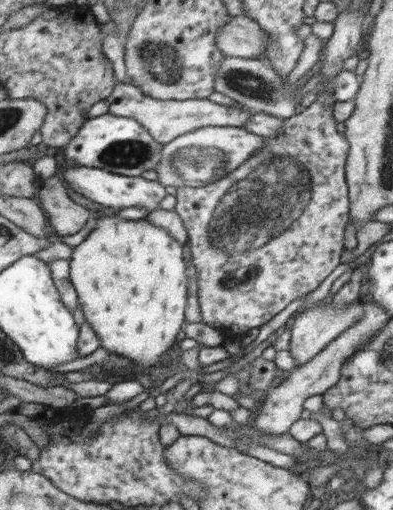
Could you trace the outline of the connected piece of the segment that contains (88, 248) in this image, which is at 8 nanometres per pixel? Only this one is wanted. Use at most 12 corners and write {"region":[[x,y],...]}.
{"region":[[102,216],[74,247],[90,329],[136,366],[174,344],[180,244]]}

